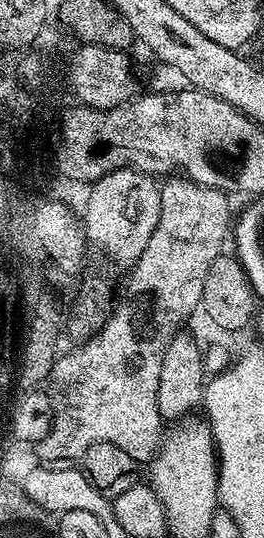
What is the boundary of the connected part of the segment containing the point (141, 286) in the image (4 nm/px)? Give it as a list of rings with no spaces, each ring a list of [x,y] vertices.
[[[169,177],[160,184],[161,188],[161,208],[159,209],[159,225],[155,225],[155,233],[151,233],[151,241],[147,241],[147,249],[143,249],[143,253],[137,258],[136,263],[128,268],[129,284],[125,287],[125,300],[118,305],[113,311],[113,316],[106,318],[100,324],[99,330],[92,337],[86,338],[82,347],[77,347],[74,351],[58,354],[54,361],[54,367],[51,369],[50,377],[47,382],[47,398],[53,403],[53,424],[49,432],[35,444],[35,455],[42,464],[51,467],[60,467],[62,465],[76,464],[82,457],[83,453],[87,453],[87,449],[91,449],[91,445],[99,445],[106,443],[107,445],[119,445],[119,449],[123,449],[127,453],[131,453],[131,457],[139,465],[148,464],[161,450],[161,441],[163,438],[163,420],[159,413],[159,373],[163,369],[163,353],[165,346],[169,344],[169,340],[173,338],[175,332],[182,326],[184,319],[189,319],[201,305],[203,297],[203,285],[207,278],[207,269],[211,269],[211,261],[215,261],[215,257],[219,257],[226,250],[225,234],[227,236],[231,231],[231,215],[229,219],[229,200],[230,196],[224,191],[215,188],[201,186],[194,183],[186,177]]]

